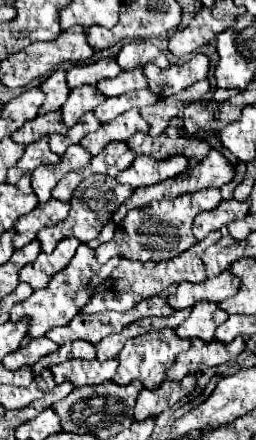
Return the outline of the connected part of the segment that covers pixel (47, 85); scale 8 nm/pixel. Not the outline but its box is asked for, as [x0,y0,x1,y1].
[39,69,69,113]

